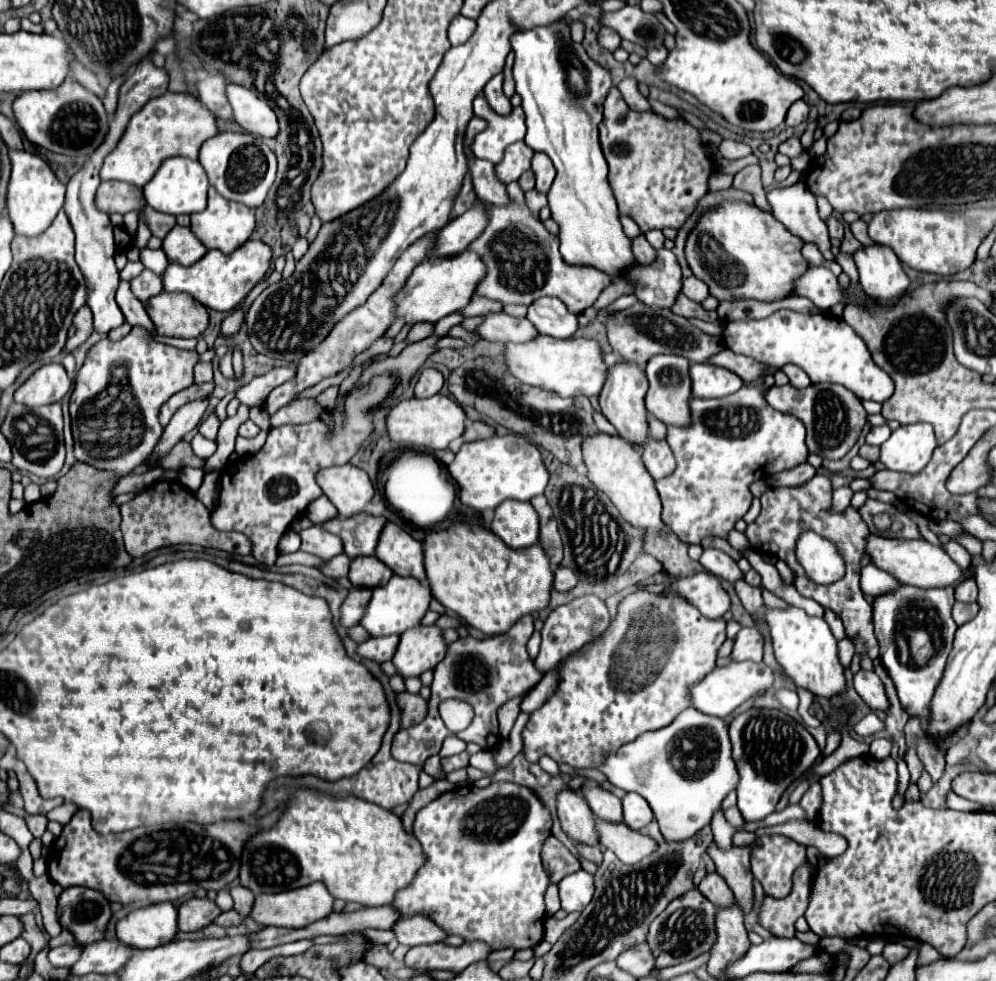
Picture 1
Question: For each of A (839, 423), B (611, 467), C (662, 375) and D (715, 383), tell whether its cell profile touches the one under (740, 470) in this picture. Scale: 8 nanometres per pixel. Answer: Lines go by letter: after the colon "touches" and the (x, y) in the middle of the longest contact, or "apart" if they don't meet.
A: touches (790, 414)
B: touches (660, 504)
C: touches (691, 418)
D: touches (717, 397)

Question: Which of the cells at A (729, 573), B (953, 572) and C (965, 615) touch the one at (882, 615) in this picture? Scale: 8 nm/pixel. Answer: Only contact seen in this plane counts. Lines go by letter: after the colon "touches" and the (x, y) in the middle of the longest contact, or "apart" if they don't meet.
A: apart
B: touches (925, 588)
C: touches (952, 615)

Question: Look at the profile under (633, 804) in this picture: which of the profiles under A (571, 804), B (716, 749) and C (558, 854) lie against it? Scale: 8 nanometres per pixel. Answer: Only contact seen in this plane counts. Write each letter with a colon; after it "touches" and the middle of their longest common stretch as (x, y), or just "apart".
A: apart
B: touches (645, 801)
C: apart

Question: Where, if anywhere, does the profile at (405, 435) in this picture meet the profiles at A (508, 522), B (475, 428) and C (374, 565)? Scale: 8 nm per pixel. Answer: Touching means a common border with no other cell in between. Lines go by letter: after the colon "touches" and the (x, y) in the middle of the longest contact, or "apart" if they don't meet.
A: apart
B: touches (464, 429)
C: apart

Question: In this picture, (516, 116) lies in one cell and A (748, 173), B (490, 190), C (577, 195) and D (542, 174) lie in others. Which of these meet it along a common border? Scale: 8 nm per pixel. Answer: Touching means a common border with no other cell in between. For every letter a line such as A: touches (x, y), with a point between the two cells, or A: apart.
A: apart
B: touches (486, 159)
C: touches (525, 121)
D: apart

